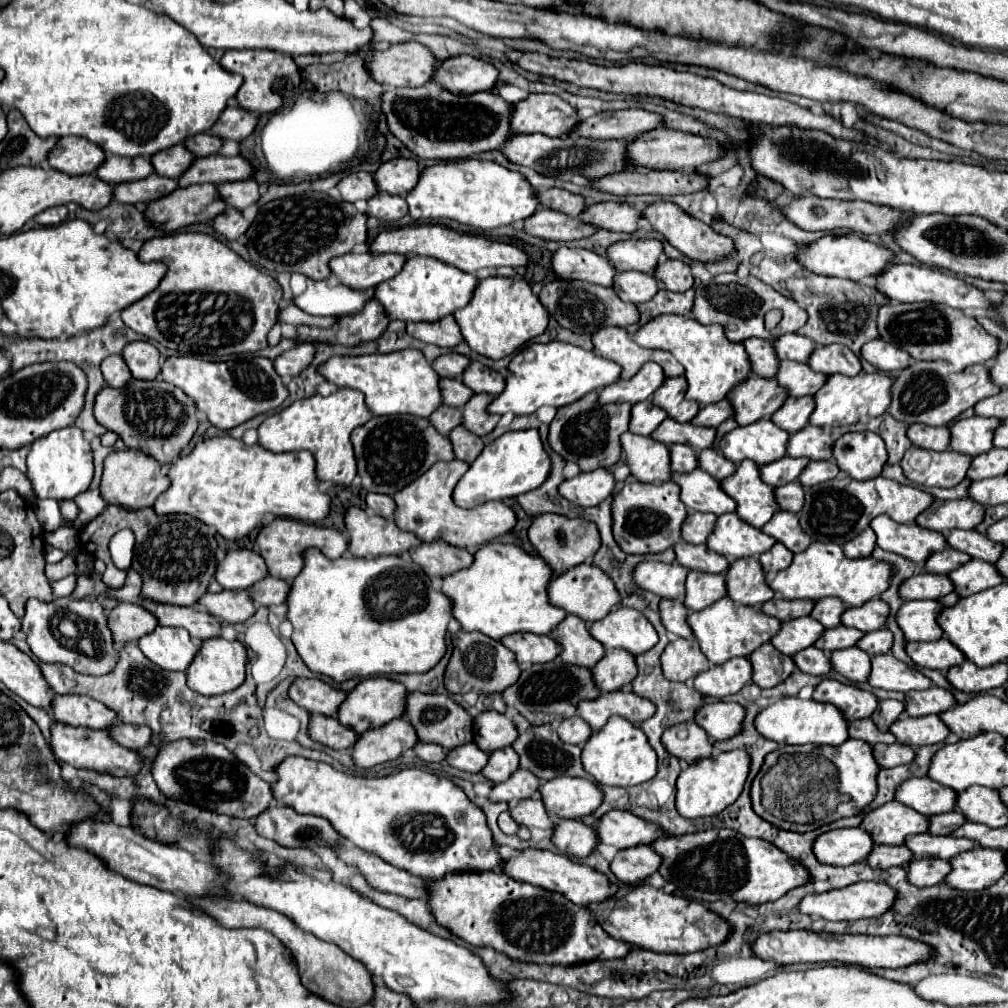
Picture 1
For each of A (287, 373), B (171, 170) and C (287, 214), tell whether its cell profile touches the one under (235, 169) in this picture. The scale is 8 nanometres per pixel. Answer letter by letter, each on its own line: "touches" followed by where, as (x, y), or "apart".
A: apart
B: touches (188, 168)
C: apart

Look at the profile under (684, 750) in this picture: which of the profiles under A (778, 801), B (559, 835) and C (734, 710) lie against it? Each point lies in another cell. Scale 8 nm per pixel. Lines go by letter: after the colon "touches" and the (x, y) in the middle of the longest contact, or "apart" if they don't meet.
A: apart
B: apart
C: touches (703, 730)

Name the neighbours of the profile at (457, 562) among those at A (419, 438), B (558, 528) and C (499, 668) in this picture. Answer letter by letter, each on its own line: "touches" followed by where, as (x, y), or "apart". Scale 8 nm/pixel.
A: apart
B: apart
C: apart

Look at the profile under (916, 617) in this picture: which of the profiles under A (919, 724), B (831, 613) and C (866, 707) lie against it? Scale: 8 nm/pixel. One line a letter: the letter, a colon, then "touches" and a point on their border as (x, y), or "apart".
A: apart
B: apart
C: apart

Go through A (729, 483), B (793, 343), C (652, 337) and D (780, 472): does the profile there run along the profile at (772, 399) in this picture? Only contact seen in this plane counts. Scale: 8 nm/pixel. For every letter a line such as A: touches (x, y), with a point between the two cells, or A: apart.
A: apart
B: apart
C: touches (738, 385)
D: apart

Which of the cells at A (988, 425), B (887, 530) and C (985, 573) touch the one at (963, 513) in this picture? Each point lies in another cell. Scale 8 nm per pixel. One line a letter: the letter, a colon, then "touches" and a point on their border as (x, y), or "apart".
A: apart
B: touches (930, 529)
C: apart

